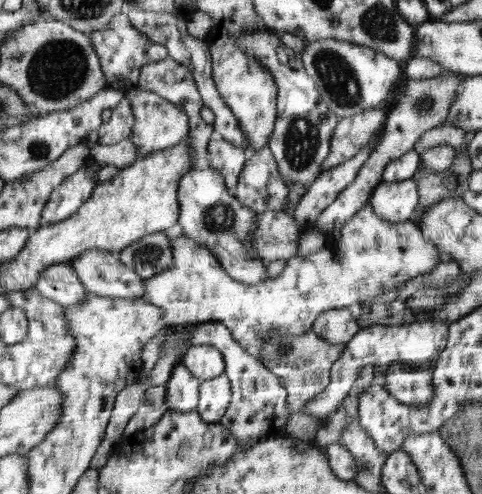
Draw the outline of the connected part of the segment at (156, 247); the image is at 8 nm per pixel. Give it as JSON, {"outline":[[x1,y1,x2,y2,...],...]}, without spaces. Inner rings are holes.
{"outline":[[165,232,146,235,117,255,129,269,143,279,160,275,175,263,171,240]]}

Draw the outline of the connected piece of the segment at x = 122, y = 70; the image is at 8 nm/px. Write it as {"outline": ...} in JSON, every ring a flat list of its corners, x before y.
{"outline":[[125,11,114,17,108,27,94,32,90,40,100,57,102,68,104,68,106,88,123,92,130,87,141,84,139,74,143,64,165,59,169,53,165,46,154,44,142,32,138,32,132,26]]}

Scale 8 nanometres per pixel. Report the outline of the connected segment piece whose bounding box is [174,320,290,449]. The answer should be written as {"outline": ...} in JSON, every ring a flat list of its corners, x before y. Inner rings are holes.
{"outline":[[212,320,189,325,189,336,181,344,174,366,181,362,183,354,192,344,212,345,224,354,225,376,230,380,232,400,220,421,232,432,232,436,236,436,242,449,248,449,269,439,287,438,286,422,290,417,290,409,286,405,288,394,279,377,264,368,260,359,246,352,242,345,232,338,230,329,221,322]]}

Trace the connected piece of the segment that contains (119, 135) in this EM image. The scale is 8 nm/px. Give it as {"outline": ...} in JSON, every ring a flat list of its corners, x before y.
{"outline":[[124,96,112,109,108,122,99,126,98,140,101,145,106,143,117,145,121,140,129,138,134,126,134,115,131,102]]}

